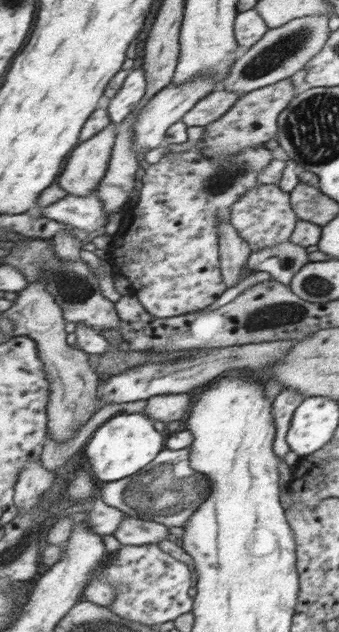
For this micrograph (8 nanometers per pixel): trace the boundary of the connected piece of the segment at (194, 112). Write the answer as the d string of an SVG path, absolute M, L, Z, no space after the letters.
M218 87L209 92L205 97L197 100L197 103L187 113L182 115L181 123L186 127L199 127L207 125L219 119L239 99L239 92L228 92Z

